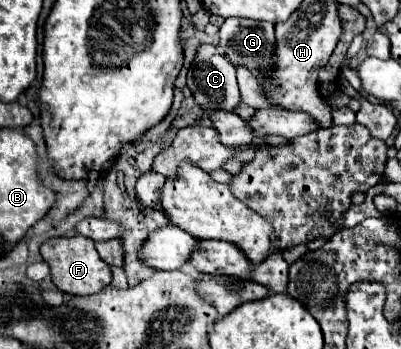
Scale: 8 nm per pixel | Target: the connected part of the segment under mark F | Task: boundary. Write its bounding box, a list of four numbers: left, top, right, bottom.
[40,235,112,295]

